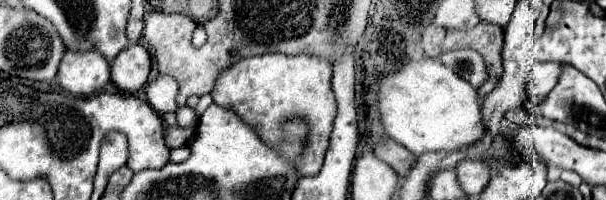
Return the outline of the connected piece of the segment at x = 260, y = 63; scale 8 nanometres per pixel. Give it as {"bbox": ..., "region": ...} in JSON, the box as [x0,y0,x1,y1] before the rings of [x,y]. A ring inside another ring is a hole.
{"bbox":[211,54,337,176],"region":[[[263,54],[243,58],[225,68],[217,76],[211,96],[215,104],[235,108],[251,126],[257,128],[261,140],[265,140],[269,146],[275,146],[279,142],[279,126],[283,120],[291,116],[301,116],[303,120],[307,120],[309,144],[305,146],[305,152],[297,162],[297,170],[301,176],[313,176],[323,164],[337,112],[335,96],[331,90],[331,76],[333,70],[329,60],[315,54]]]}

